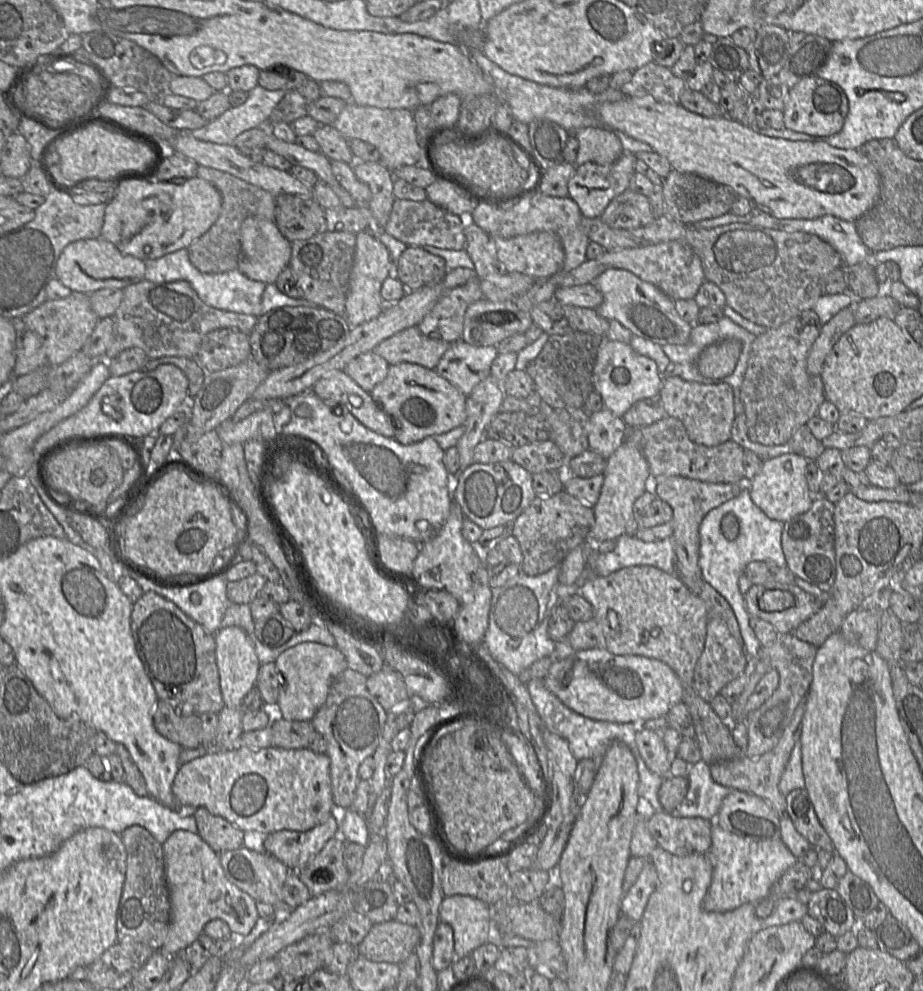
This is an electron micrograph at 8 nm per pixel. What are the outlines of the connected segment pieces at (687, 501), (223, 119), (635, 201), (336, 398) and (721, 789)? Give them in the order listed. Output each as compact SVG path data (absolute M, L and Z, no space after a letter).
M683 476L651 477L651 491L672 508L670 521L673 528L672 539L675 551L675 570L682 576L701 576L699 567L700 537L699 527L704 516L713 508L736 497L742 490L742 484L709 483Z
M257 85L249 92L248 99L240 106L230 107L222 115L202 128L192 130L198 140L222 145L233 145L242 132L256 127L267 127L269 117L286 91L269 91Z
M626 189L610 201L600 219L611 228L636 229L653 222L655 216L648 197Z
M344 370L331 371L311 389L327 406L344 405L365 427L385 437L395 437L397 422Z
M701 760L692 764L687 775L688 791L675 814L684 818L700 817L715 821L723 799L733 789L716 783L710 773L710 765Z

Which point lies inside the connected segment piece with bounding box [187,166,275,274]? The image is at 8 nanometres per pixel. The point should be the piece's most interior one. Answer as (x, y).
(218, 250)

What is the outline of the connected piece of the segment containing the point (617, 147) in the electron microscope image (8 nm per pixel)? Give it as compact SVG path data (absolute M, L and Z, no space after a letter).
M607 126L586 127L570 134L579 142L575 166L586 162L611 164L624 153L617 134Z

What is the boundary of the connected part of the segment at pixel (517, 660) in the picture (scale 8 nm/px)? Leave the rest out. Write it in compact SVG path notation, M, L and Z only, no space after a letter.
M558 564L537 576L520 573L503 586L492 589L483 643L492 657L516 676L540 658L552 655L555 641L548 634L551 613L562 599L578 592L579 584L567 586L559 582L560 567Z

